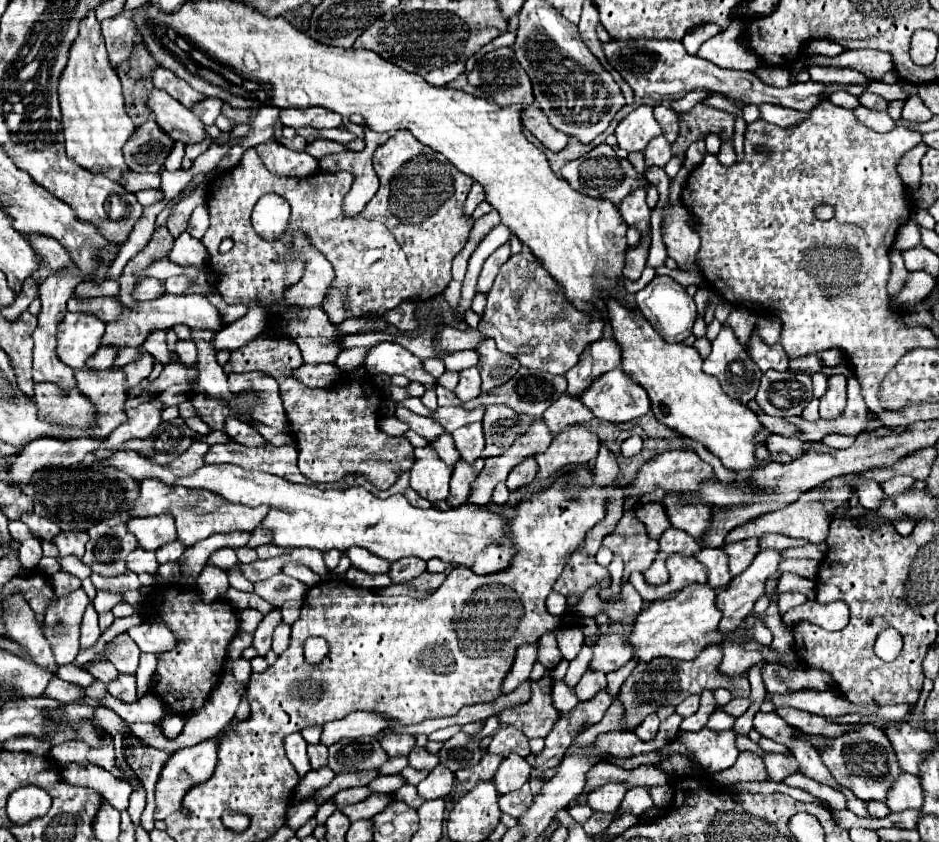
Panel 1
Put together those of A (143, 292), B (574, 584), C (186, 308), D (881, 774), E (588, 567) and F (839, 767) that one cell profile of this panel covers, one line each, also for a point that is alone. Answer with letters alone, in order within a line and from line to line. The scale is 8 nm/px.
A
B E
C
D F

